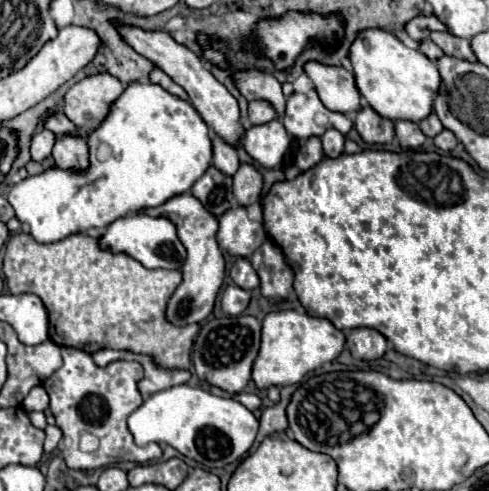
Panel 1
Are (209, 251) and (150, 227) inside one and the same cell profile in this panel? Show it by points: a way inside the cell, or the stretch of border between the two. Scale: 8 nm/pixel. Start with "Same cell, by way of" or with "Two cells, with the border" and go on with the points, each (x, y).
Two cells, with the border (139, 213), (152, 217), (167, 218), (167, 220), (170, 220), (175, 225), (177, 236), (187, 251), (187, 259), (180, 270)

